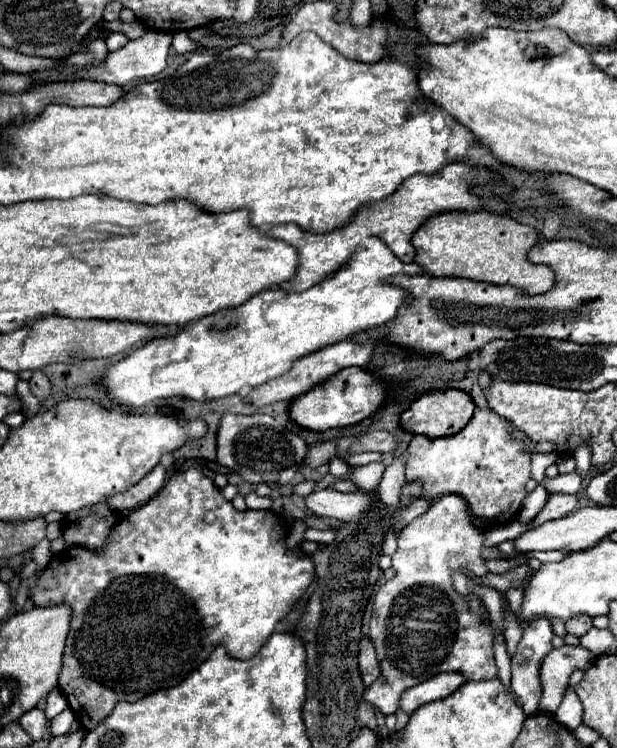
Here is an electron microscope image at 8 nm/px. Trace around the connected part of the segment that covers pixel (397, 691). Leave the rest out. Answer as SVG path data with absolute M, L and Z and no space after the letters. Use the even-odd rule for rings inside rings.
M456 495L440 497L440 501L434 501L424 515L416 517L398 533L398 549L392 555L392 567L396 569L396 577L392 581L386 581L376 593L370 617L370 637L376 647L382 673L378 681L372 683L364 693L364 699L376 709L380 709L384 715L396 713L400 697L406 689L422 683L422 679L426 681L444 671L462 671L468 681L496 679L498 669L494 665L492 649L494 625L484 625L484 621L478 621L480 617L476 617L468 607L468 597L458 595L452 587L454 571L466 569L472 577L480 579L490 573L486 567L486 559L482 557L482 549L484 533L480 527L476 527L464 497Z

